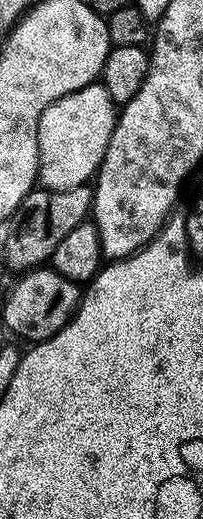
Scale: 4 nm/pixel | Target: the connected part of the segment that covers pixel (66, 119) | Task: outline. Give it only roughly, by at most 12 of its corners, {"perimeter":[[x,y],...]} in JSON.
{"perimeter":[[96,82],[37,126],[38,183],[73,190],[98,173],[117,105]]}

